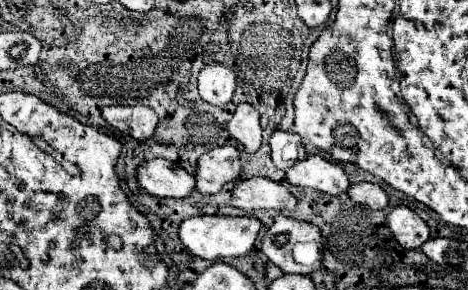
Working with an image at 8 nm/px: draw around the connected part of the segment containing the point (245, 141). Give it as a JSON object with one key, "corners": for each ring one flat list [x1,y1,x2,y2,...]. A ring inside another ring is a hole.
{"corners":[[240,103,232,121,228,123,228,133,248,151,254,153,262,145,260,115,250,103]]}

